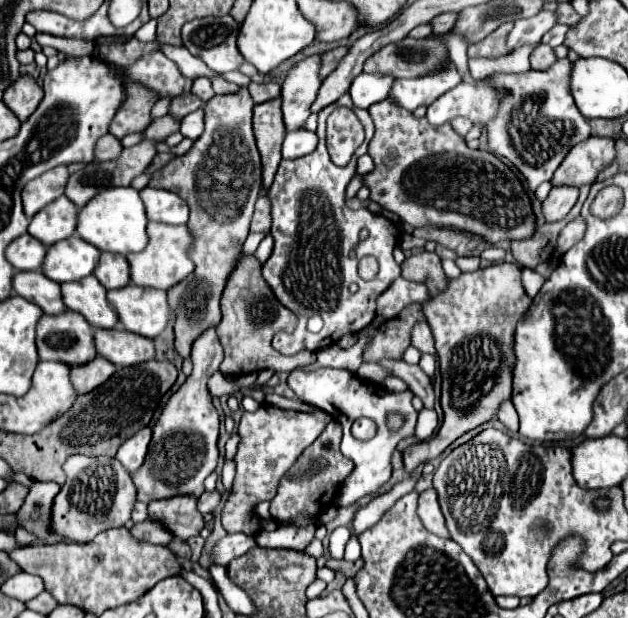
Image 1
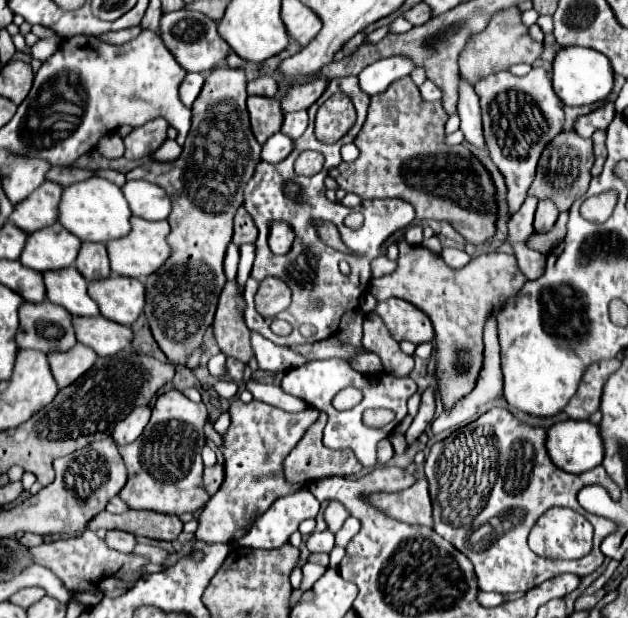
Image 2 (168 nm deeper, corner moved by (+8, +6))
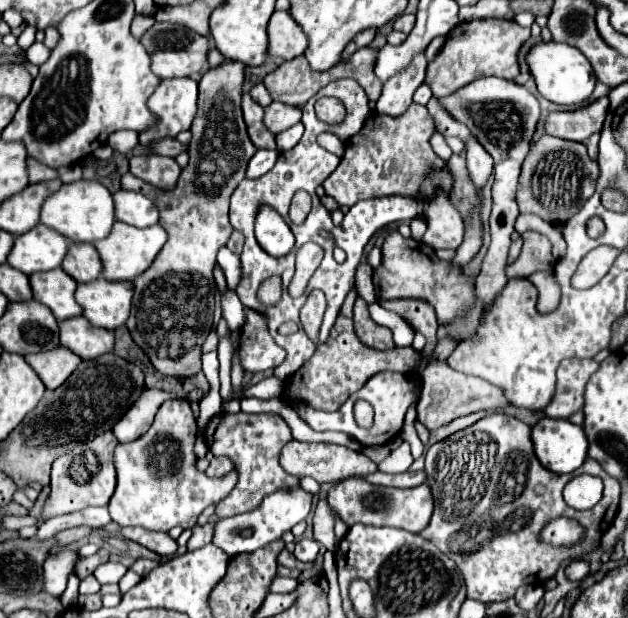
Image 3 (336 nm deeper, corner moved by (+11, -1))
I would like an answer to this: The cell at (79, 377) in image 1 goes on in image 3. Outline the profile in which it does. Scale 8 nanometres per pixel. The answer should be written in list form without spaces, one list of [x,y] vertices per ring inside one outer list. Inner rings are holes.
[[[62,346],[56,350],[48,350],[44,354],[28,354],[24,358],[48,390],[56,390],[68,378],[68,374],[72,374],[76,366],[82,362],[80,356]]]

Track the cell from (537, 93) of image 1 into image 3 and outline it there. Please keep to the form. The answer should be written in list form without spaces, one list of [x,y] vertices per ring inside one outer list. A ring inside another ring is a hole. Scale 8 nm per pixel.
[[[478,78],[470,86],[464,86],[464,90],[456,90],[456,94],[450,94],[448,98],[440,98],[440,104],[458,122],[464,122],[464,126],[470,128],[474,138],[494,158],[496,180],[492,186],[494,206],[490,214],[492,244],[488,248],[488,254],[484,256],[482,270],[476,276],[476,294],[482,300],[482,308],[488,308],[508,282],[504,268],[506,268],[506,256],[510,248],[510,236],[514,232],[514,222],[518,218],[516,186],[518,186],[520,166],[530,150],[530,138],[540,118],[540,104],[524,86],[504,78]]]

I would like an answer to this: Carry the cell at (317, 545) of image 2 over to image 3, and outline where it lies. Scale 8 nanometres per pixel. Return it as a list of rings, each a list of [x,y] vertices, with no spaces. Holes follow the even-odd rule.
[[[302,538],[300,542],[296,542],[294,558],[296,558],[298,562],[314,562],[316,556],[318,556],[318,544],[316,544],[314,540]]]

